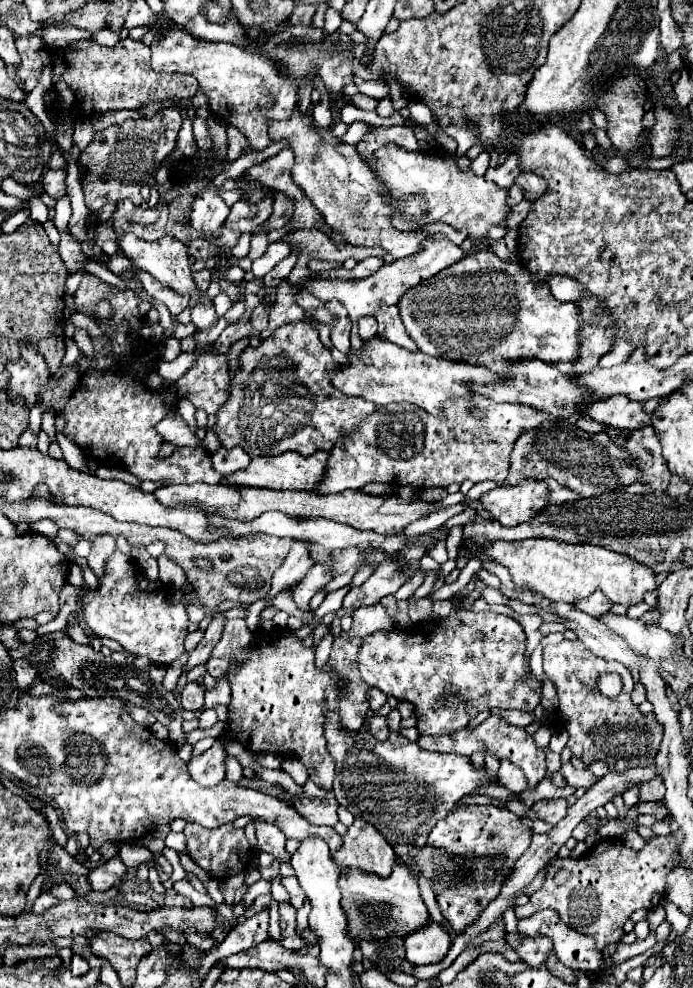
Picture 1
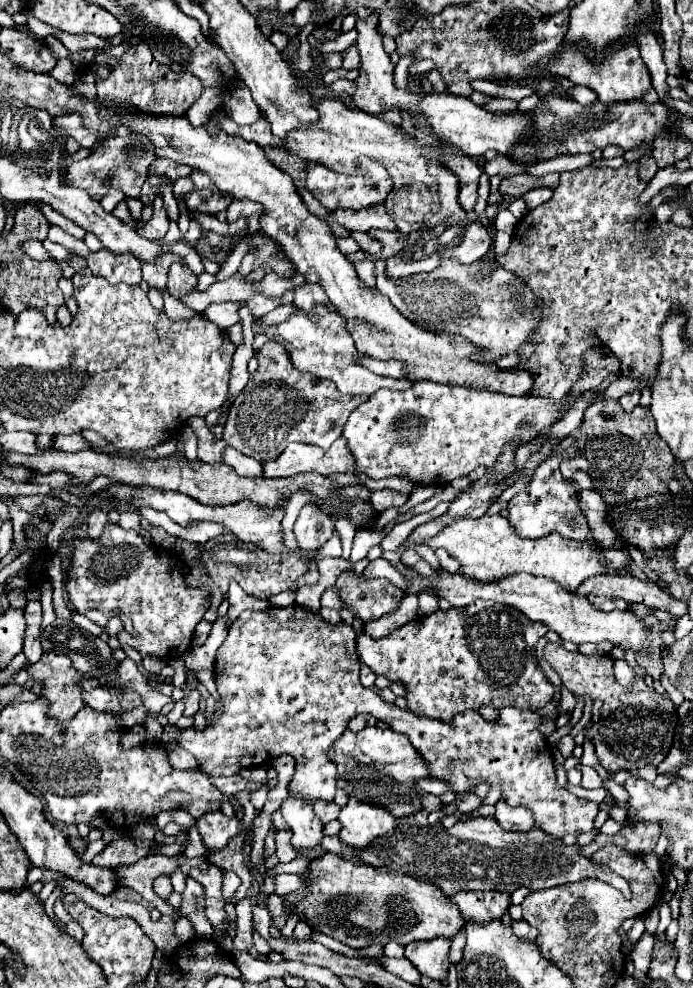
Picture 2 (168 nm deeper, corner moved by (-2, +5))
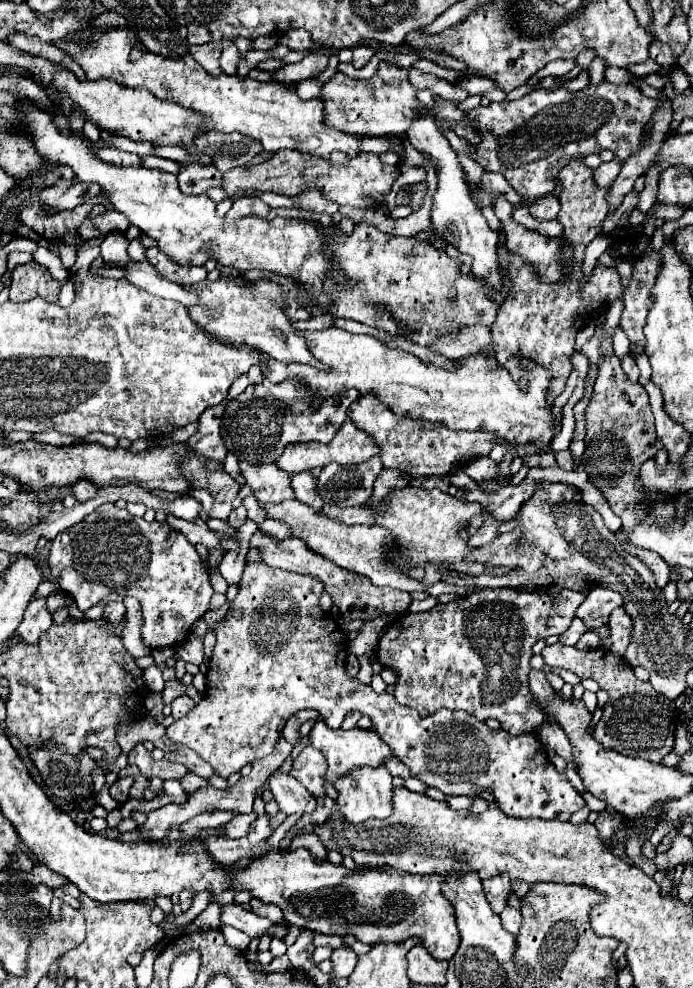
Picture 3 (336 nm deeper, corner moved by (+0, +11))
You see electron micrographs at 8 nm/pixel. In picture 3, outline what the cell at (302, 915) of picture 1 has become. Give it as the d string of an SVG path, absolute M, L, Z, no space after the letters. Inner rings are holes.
M302 930L298 940L288 948L288 958L292 962L294 968L308 972L310 968L314 968L314 960L312 960L312 934L308 934L310 930Z

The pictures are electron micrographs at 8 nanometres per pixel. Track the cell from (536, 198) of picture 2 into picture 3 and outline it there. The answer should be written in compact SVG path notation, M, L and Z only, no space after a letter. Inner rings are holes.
M554 194L550 196L544 196L544 198L538 198L530 204L530 214L536 218L536 220L554 220L556 214L558 214L558 198Z

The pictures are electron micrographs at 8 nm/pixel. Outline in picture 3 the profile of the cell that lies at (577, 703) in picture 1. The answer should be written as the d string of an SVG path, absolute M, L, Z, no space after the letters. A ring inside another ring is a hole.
M556 642L542 650L542 658L546 664L570 670L580 678L596 680L598 686L608 692L608 702L602 708L602 718L594 728L594 738L600 744L614 748L626 756L646 758L652 762L662 762L662 758L672 752L676 732L674 702L666 700L666 696L658 696L650 682L640 682L620 656L612 654L610 650L576 650L574 646Z

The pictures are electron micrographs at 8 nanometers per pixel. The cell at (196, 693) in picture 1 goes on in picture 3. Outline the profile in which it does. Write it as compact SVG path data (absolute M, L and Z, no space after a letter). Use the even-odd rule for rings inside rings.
M180 696L170 706L172 706L172 716L178 720L178 718L186 716L186 712L190 712L194 708L194 702L188 696Z

